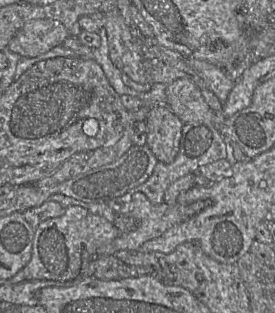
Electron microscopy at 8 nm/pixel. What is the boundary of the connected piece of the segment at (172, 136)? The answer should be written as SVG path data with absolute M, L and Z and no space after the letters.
M164 103L153 104L145 121L146 145L159 162L172 163L179 151L184 124Z

